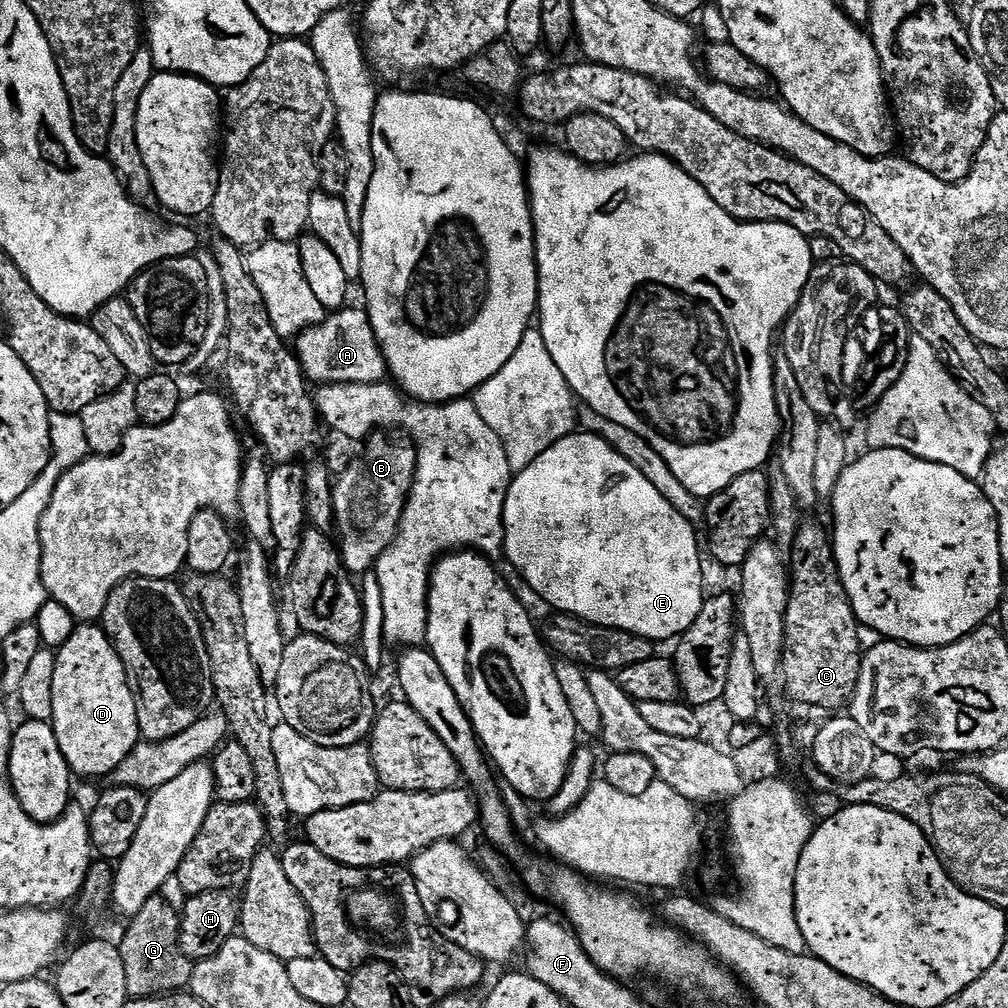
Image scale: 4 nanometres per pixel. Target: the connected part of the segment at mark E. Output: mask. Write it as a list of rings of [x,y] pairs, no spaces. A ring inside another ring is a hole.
[[[576,430],[573,431],[572,435],[563,436],[561,440],[554,442],[542,454],[538,454],[538,458],[534,458],[534,462],[530,462],[530,466],[526,466],[526,470],[522,470],[513,475],[512,485],[508,488],[506,502],[504,503],[504,517],[502,519],[502,535],[504,537],[503,555],[505,557],[508,556],[509,562],[520,571],[521,578],[524,579],[525,582],[528,583],[550,607],[552,607],[552,610],[555,610],[557,613],[566,616],[576,616],[580,620],[585,620],[591,624],[597,624],[598,626],[613,628],[614,630],[626,630],[630,634],[638,634],[642,638],[646,638],[653,642],[659,642],[659,640],[669,640],[669,642],[672,642],[683,636],[686,630],[690,630],[690,626],[694,626],[694,622],[698,618],[698,614],[702,610],[702,606],[706,599],[706,591],[704,592],[704,572],[700,569],[700,548],[696,545],[696,532],[692,528],[695,528],[693,521],[685,520],[682,514],[678,514],[674,510],[674,506],[670,506],[670,502],[666,502],[666,498],[662,498],[662,494],[658,494],[658,490],[654,490],[653,484],[647,480],[646,474],[642,474],[642,470],[637,470],[630,462],[626,462],[626,458],[622,458],[622,454],[618,454],[618,450],[614,450],[602,438],[598,438],[594,435],[593,432]]]

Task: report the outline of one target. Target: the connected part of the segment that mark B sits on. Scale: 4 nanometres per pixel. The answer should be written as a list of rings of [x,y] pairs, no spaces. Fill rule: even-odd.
[[[377,430],[368,436],[362,444],[364,449],[353,455],[348,469],[339,473],[332,484],[334,532],[340,535],[338,552],[344,568],[352,574],[364,572],[367,568],[369,571],[388,548],[400,521],[404,501],[408,499],[408,491],[416,478],[416,445],[403,435],[388,434]]]

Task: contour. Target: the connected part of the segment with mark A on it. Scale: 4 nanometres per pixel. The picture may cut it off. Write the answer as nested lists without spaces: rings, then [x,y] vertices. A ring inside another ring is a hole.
[[[345,306],[331,314],[325,315],[321,324],[313,324],[311,328],[301,332],[294,340],[294,355],[300,364],[300,371],[313,385],[325,384],[371,384],[379,385],[386,376],[384,356],[380,353],[380,344],[372,330],[372,323],[368,320],[368,313],[363,307],[351,308]]]

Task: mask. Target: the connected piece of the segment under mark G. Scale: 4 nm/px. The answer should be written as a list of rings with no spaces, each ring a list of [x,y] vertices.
[[[160,894],[150,897],[138,914],[129,919],[122,942],[118,944],[125,967],[126,990],[131,999],[174,994],[183,991],[192,981],[195,965],[180,950],[181,917],[162,897]]]

